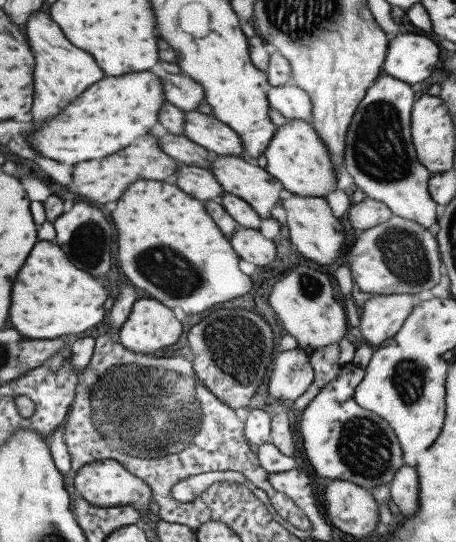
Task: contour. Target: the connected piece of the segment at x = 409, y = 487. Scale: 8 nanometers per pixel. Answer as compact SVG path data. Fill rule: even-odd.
M403 465L388 485L390 500L403 516L414 516L418 510L418 478L413 467Z

